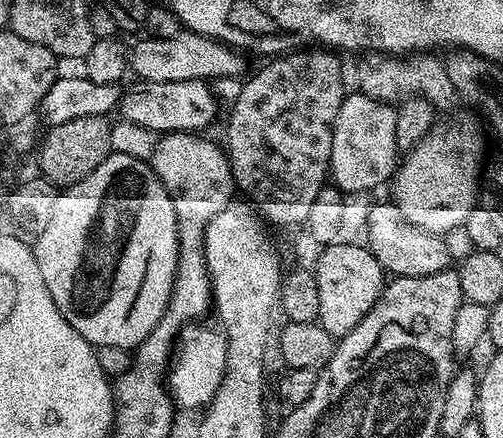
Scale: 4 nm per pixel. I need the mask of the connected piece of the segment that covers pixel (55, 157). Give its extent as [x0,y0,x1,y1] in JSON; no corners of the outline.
[36,115,112,189]

